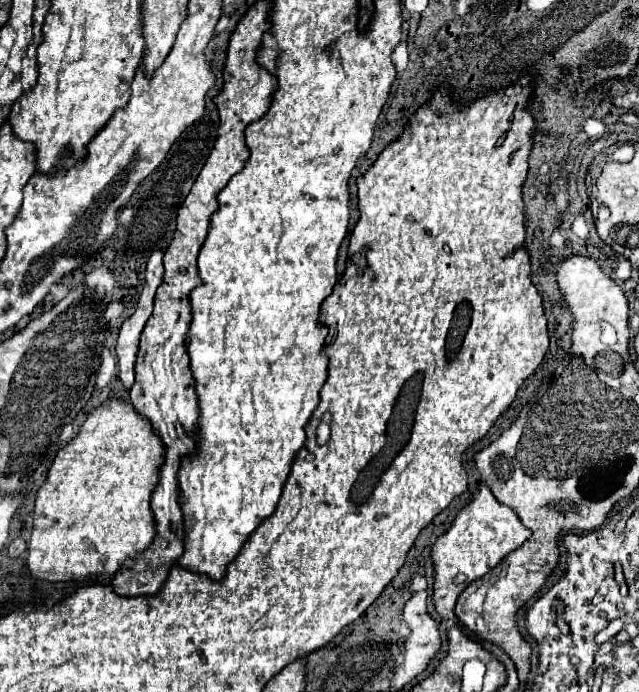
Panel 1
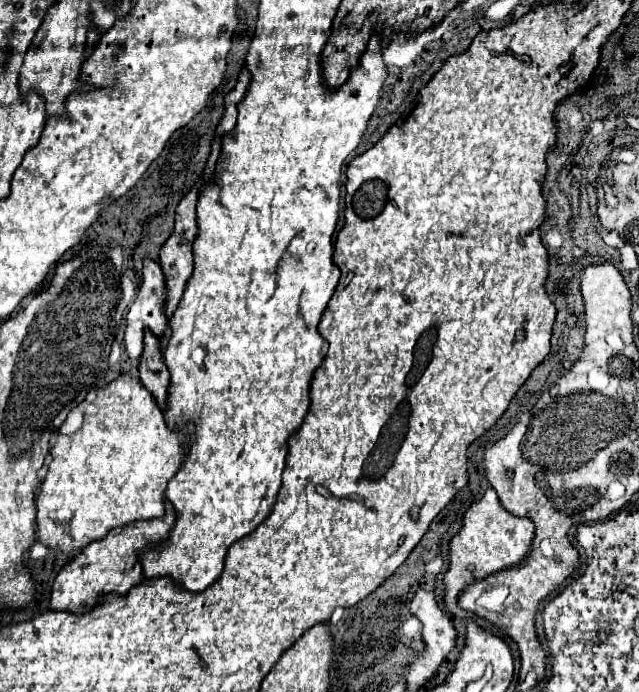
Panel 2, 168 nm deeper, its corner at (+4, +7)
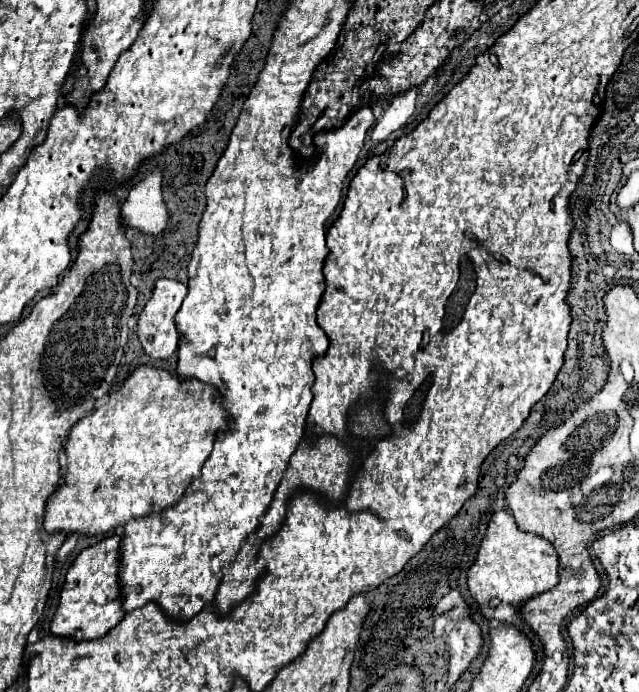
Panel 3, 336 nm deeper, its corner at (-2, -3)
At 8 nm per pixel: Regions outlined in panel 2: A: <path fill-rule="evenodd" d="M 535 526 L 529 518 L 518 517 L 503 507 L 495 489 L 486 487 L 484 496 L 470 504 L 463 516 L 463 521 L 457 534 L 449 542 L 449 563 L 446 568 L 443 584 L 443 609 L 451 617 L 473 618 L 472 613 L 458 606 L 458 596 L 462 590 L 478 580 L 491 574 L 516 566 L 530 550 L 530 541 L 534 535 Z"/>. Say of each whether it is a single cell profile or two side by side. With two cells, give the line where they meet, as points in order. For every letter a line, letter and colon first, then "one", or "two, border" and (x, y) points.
A: one

